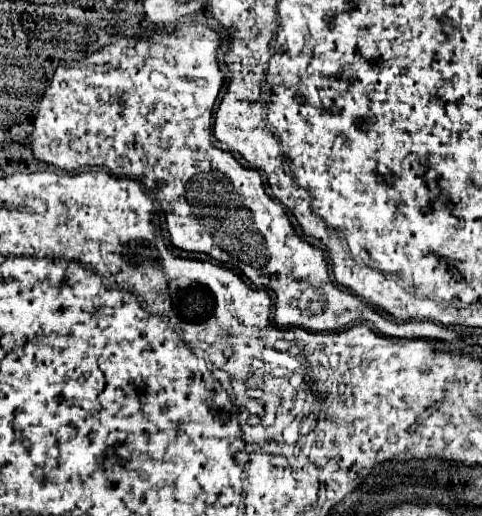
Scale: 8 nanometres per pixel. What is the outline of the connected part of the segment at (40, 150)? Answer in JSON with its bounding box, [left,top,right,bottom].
[30,21,453,343]

